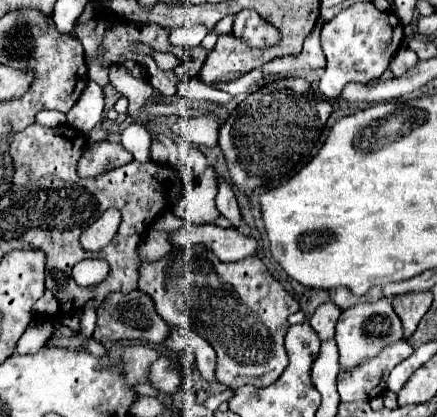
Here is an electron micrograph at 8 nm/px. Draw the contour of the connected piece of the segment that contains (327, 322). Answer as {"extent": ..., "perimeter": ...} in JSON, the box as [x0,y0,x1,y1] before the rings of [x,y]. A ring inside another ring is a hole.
{"extent":[309,302,341,342],"perimeter":[[[325,302],[317,308],[317,312],[311,316],[309,324],[311,328],[317,332],[317,336],[325,342],[325,340],[331,340],[335,336],[335,324],[337,324],[337,318],[339,318],[341,310],[333,304],[333,302]]]}

